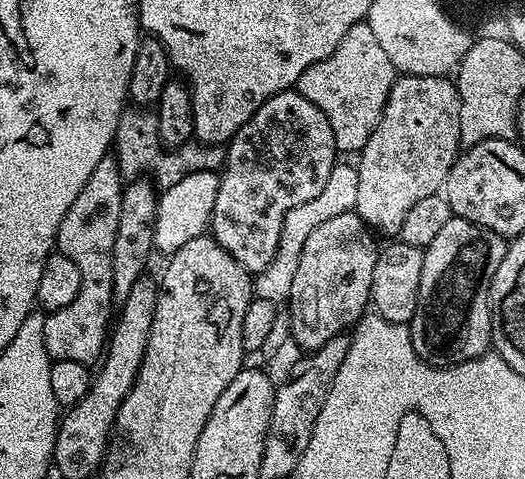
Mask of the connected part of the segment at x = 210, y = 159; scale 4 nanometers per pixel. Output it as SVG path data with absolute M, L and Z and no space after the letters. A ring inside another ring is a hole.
M135 106L123 110L121 113L119 124L116 126L113 152L122 177L131 180L150 172L155 177L156 185L160 189L179 184L183 177L191 175L192 172L219 172L224 169L225 159L228 155L224 145L196 141L178 146L168 152L163 151L156 113L150 109Z

